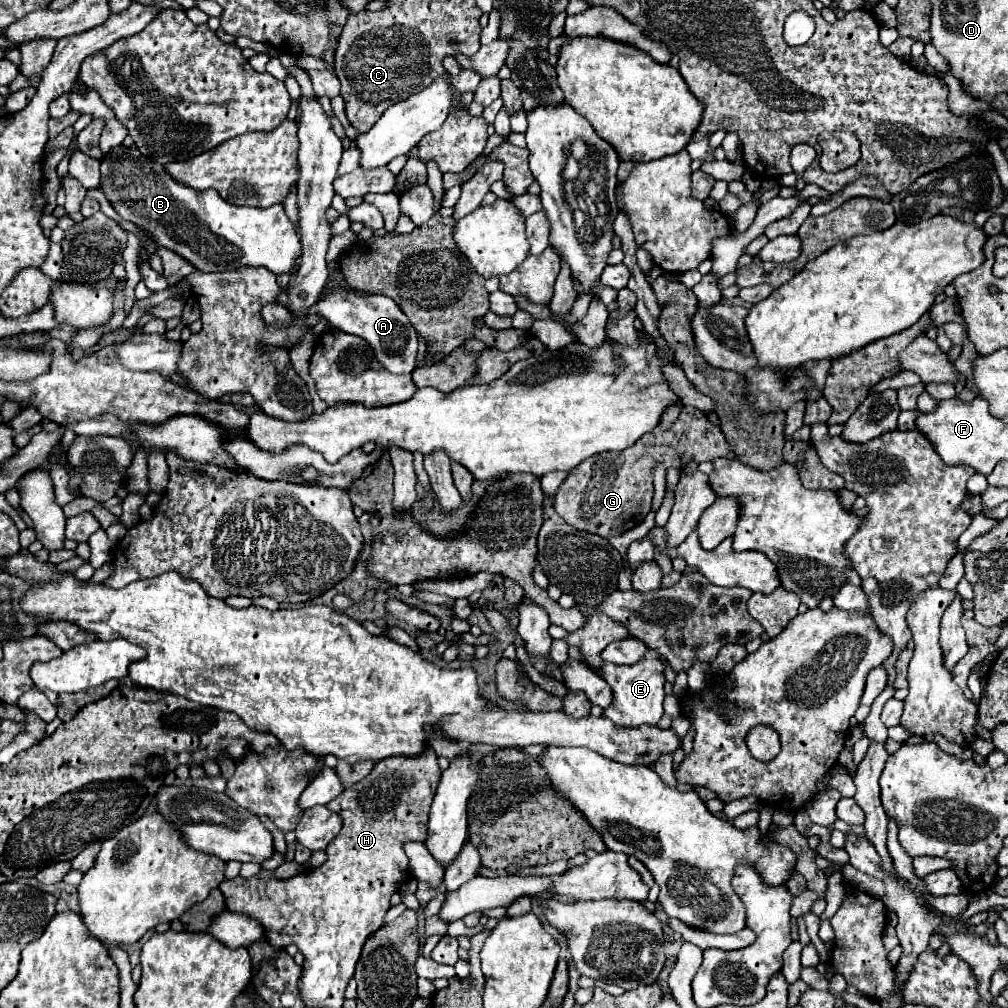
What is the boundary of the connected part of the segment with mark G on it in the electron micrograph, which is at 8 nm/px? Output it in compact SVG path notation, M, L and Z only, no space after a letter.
M682 407L670 429L662 429L658 425L656 431L640 437L640 441L624 449L624 453L602 453L588 457L588 461L576 465L576 469L570 469L564 485L560 485L554 495L554 509L568 525L580 531L596 533L600 537L620 535L640 525L652 509L652 467L656 463L682 469L692 459L702 463L718 457L732 457L720 427L694 407Z

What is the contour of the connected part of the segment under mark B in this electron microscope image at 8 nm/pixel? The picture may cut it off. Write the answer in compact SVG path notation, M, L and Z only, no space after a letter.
M118 145L108 155L100 159L100 189L112 203L114 211L146 231L160 247L166 247L180 257L184 257L188 263L192 263L198 271L228 271L238 269L242 265L250 267L266 267L272 273L290 273L294 261L300 257L300 239L290 223L290 219L284 213L282 205L272 205L268 209L254 209L254 207L238 207L220 197L214 189L206 189L204 193L180 185L180 181L172 179L172 175L166 173L164 165L146 159L136 147L124 147Z

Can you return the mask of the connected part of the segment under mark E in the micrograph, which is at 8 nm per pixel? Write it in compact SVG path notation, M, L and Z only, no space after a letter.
M648 651L638 663L634 665L616 665L616 663L604 663L602 665L602 677L612 689L612 703L604 709L604 717L616 723L616 727L640 727L640 725L656 725L662 711L664 701L664 665L660 657L654 651Z

